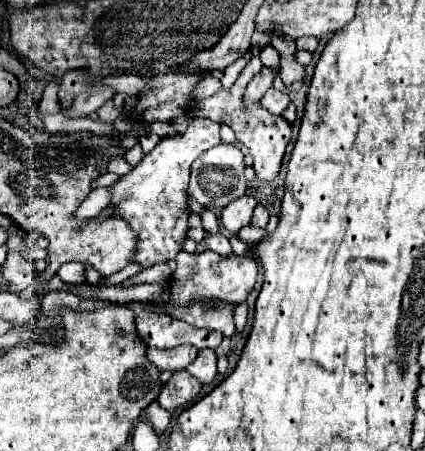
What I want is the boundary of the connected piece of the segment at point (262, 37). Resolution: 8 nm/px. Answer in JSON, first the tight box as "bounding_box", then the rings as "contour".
{"bounding_box":[190,32,290,180],"contour":[[[254,32],[252,36],[252,44],[256,46],[256,52],[254,52],[254,58],[250,60],[250,64],[240,72],[238,80],[234,82],[232,88],[228,90],[220,90],[218,94],[214,94],[212,98],[196,98],[194,104],[192,104],[192,110],[190,114],[192,116],[206,116],[214,122],[220,122],[220,124],[226,124],[234,130],[236,138],[248,148],[248,152],[252,154],[254,158],[254,170],[256,170],[256,176],[260,180],[274,180],[280,172],[280,166],[282,166],[282,158],[284,158],[284,152],[286,152],[286,146],[290,142],[290,122],[286,122],[282,116],[276,116],[268,110],[264,110],[264,106],[260,106],[260,102],[252,102],[252,106],[244,106],[244,90],[248,86],[248,82],[260,72],[262,68],[262,62],[258,58],[258,50],[264,48],[266,44],[270,44],[270,34],[266,32]]]}

